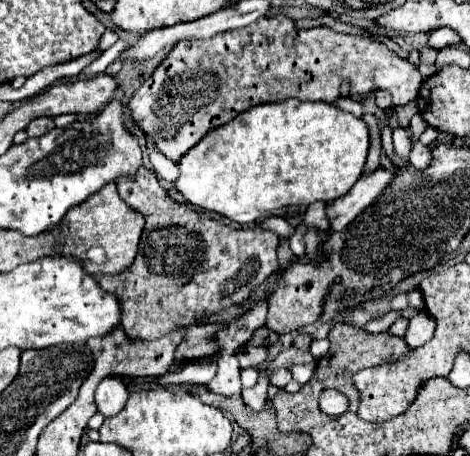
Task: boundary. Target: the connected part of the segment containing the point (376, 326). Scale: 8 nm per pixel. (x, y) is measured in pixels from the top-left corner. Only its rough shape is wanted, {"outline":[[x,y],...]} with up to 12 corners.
{"outline":[[388,313],[376,321],[366,323],[362,329],[368,333],[386,331],[400,313]]}

